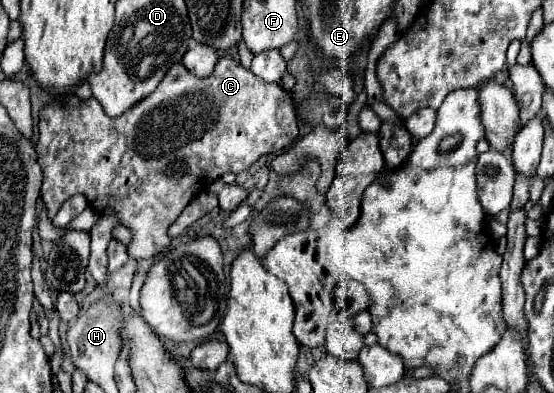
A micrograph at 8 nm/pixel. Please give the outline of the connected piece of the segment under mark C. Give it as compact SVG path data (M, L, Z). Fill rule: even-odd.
M226 55L218 59L208 79L196 79L182 63L176 63L152 95L120 117L108 117L94 97L82 101L76 95L72 95L66 105L56 101L42 109L40 139L36 143L38 163L44 171L40 197L52 219L66 199L82 193L98 215L116 215L120 225L130 229L132 239L126 249L132 259L152 259L170 245L172 237L168 235L168 227L194 195L202 193L226 171L240 173L250 169L264 155L282 153L294 143L296 135L298 123L290 93L278 83L262 81Z

